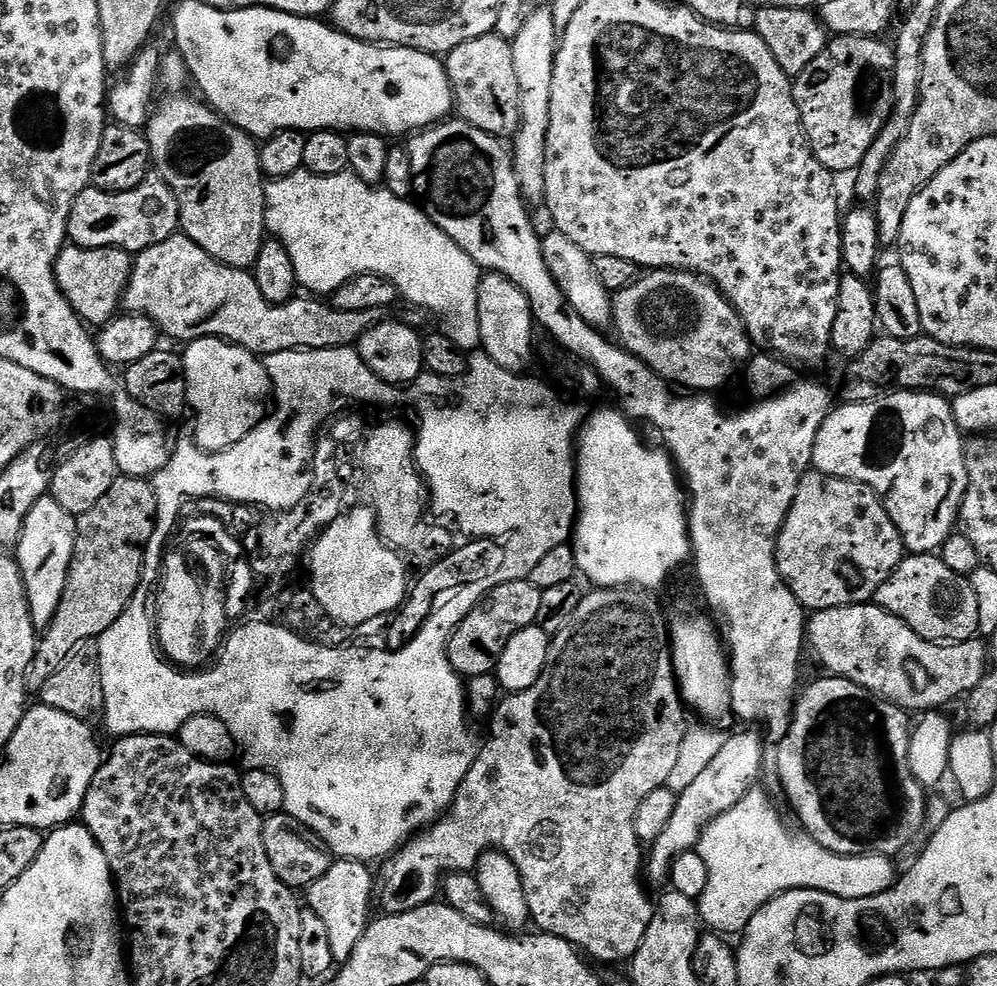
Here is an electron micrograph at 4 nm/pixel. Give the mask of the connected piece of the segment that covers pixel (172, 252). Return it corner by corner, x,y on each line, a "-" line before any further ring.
177,234
135,253
132,261
132,273
128,287
124,290
122,304
129,313
148,316
156,323
157,329
172,340
191,342
198,338
213,336
219,340
228,340
239,344
247,352
255,352
261,358
267,358
279,352
299,352
301,348
322,350
323,348
351,348
359,345
362,334
385,319
385,309
378,310
338,310
331,303
320,298
300,300
293,298
284,304
271,304
262,298
258,282
251,271
243,268
231,268
218,262
202,246
198,246
189,236

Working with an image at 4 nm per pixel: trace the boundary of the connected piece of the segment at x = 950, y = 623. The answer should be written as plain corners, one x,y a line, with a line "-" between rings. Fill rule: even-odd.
936,554
905,555
903,562
876,591
874,603
902,618
914,634
927,640
957,644
973,639
978,633
978,597
974,595
971,579
954,574

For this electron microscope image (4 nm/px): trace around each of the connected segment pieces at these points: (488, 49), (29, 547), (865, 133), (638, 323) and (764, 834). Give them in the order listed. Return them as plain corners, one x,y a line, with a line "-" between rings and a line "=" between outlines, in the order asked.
493,34
462,42
462,46
447,53
444,69
448,72
459,119
497,138
515,136
516,127
520,124
520,95
518,78
514,74
512,45
505,37
=
51,494
34,502
30,514
26,514
22,534
14,545
14,555
22,570
30,614
34,626
38,630
50,626
50,622
58,610
58,602
62,602
75,541
76,517
70,515
66,510
62,510
62,506
58,506
58,502
54,502
=
838,36
829,39
822,54
818,54
818,58
814,58
814,62
810,62
810,66
806,66
802,74
794,77
792,93
808,146
818,162
822,162
822,166
826,166
833,174
855,173
862,158
866,158
866,150
870,150
874,138
878,138
882,126
888,121
888,112
876,109
876,103
880,100
880,92
875,88
876,80
888,82
894,74
894,48
891,43
883,44
884,42
875,36
=
657,268
645,271
643,274
637,275
632,283
617,291
612,302
610,324
611,327
616,327
617,337
615,336
615,339
621,348
637,356
642,362
646,362
646,366
650,366
659,376
665,376
673,384
693,392
715,393
717,391
715,388
722,387
735,372
737,375
743,369
744,365
748,363
749,356
753,355
754,352
752,341
748,339
744,329
742,318
734,310
732,303
724,297
724,293
712,281
704,279
703,276
694,272
681,272
678,268
=
759,790
746,793
705,828
698,851
702,862
706,862
708,885
698,898
698,907
701,921
711,931
743,933
761,906
790,890
813,888
838,898
857,900
882,894
898,879
891,857
877,852
863,852
857,856
834,854
811,836
796,832
784,825
767,794

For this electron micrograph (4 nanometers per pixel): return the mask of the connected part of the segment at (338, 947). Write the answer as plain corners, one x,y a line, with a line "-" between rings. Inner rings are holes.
333,859
330,870
326,870
326,874
322,874
322,878
318,878
318,882
314,882
306,890
307,905
312,912
322,918
322,922
326,925
326,931
330,937
330,950
334,953
337,965
345,964
350,958
350,954
354,954
354,946
358,946
358,938
362,938
362,934
374,916
372,904
374,908
374,897
378,892
378,880
373,869
371,872
368,868
371,867
362,860

